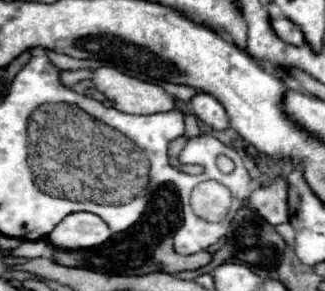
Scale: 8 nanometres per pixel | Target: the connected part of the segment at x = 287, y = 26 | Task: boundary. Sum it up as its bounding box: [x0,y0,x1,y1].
[272,17,304,47]

